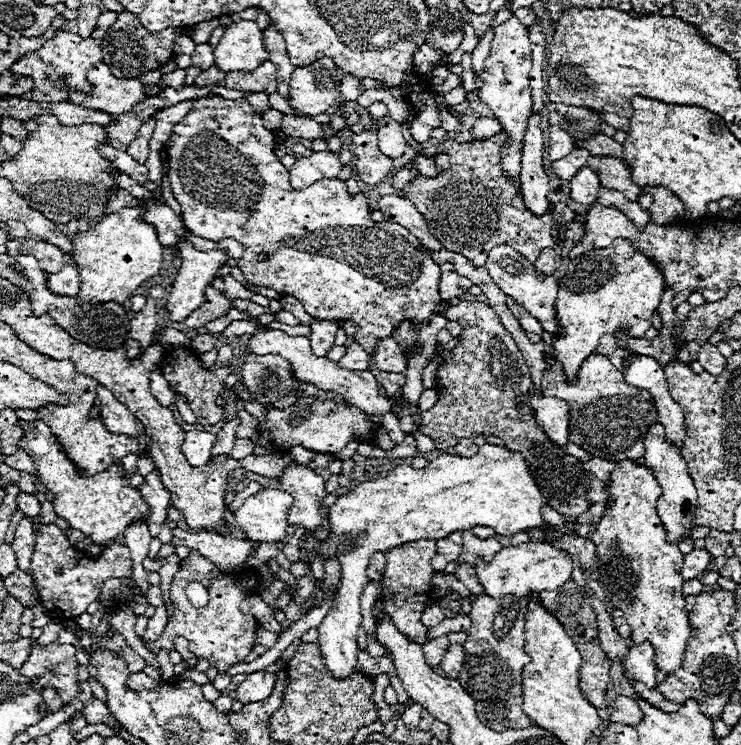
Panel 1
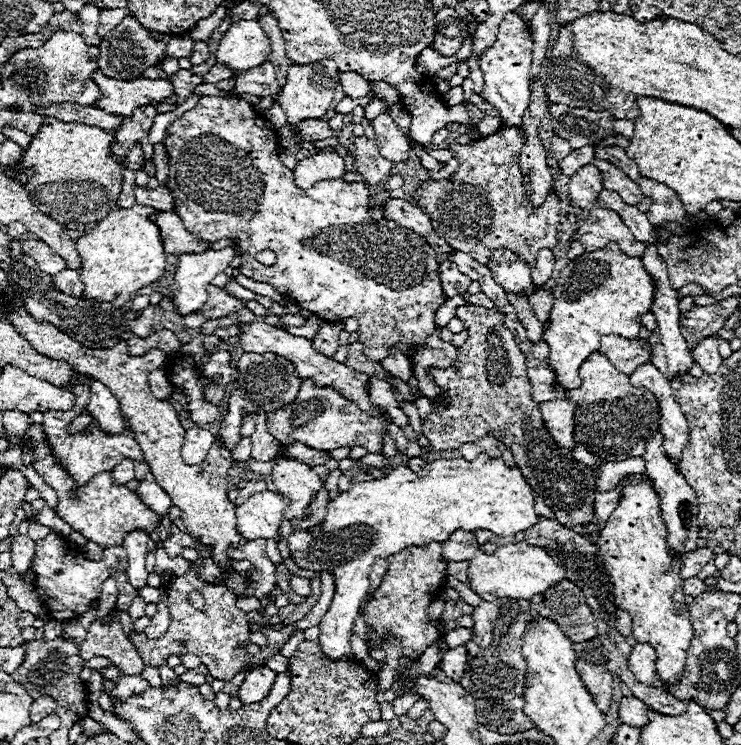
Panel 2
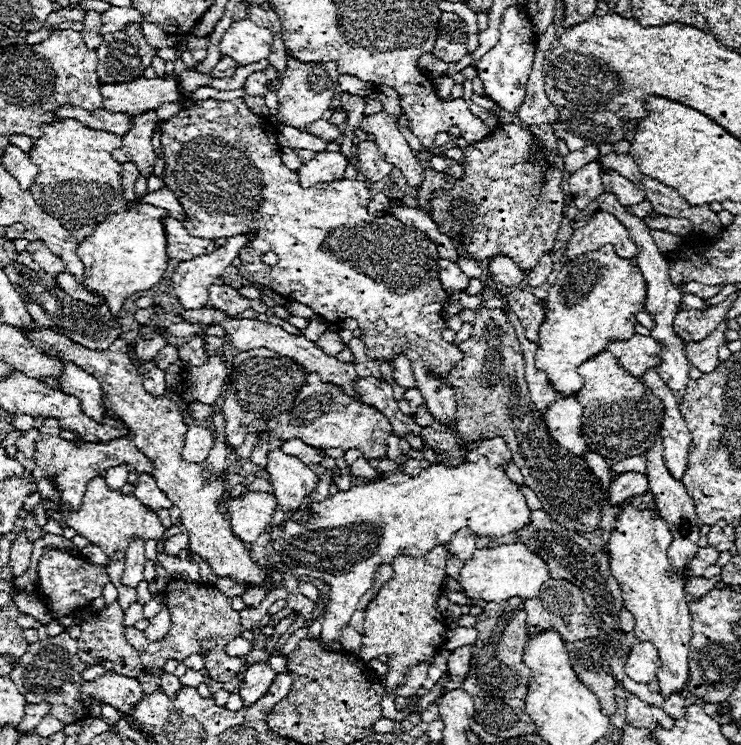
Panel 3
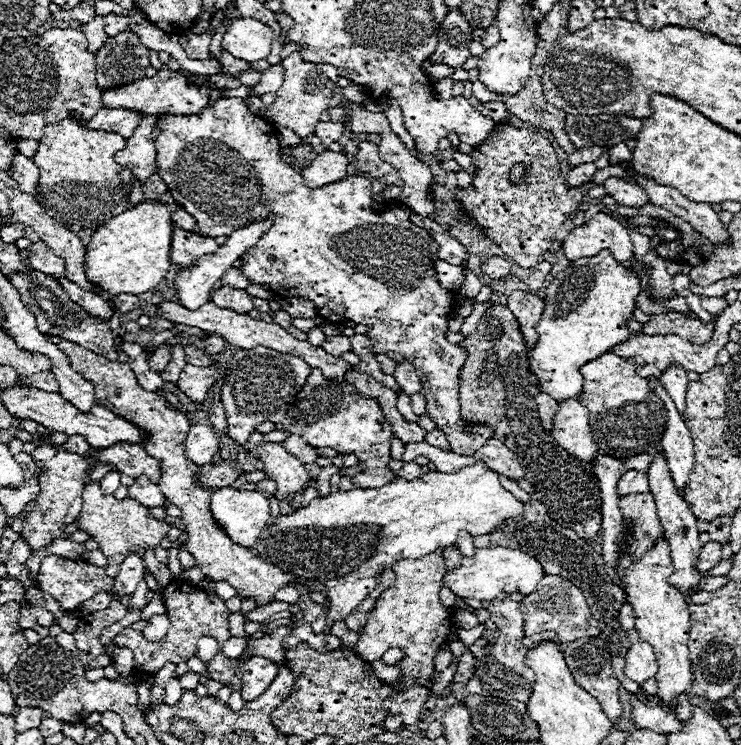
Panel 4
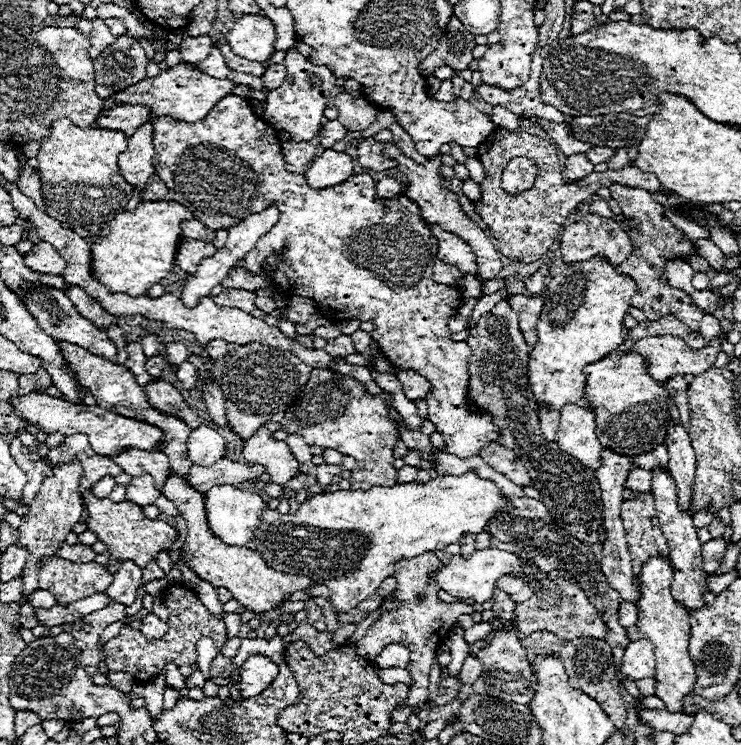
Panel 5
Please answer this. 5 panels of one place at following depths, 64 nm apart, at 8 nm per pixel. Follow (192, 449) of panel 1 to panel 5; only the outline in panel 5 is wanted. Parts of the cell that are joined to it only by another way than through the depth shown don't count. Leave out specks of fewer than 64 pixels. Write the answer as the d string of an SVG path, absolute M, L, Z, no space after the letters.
M198 426L188 436L188 458L198 466L212 466L224 458L226 440L212 426Z

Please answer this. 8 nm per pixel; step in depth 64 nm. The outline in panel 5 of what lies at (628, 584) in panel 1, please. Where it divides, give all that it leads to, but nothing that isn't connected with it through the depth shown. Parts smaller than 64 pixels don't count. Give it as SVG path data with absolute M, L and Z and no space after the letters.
M652 558L646 562L640 580L636 580L636 586L642 592L642 600L638 604L638 628L644 638L650 638L654 644L654 654L656 654L656 690L654 696L658 696L664 706L670 712L682 712L684 696L692 694L696 686L696 668L694 662L688 654L688 644L690 644L690 624L688 624L688 614L670 594L672 586L672 568L664 558Z

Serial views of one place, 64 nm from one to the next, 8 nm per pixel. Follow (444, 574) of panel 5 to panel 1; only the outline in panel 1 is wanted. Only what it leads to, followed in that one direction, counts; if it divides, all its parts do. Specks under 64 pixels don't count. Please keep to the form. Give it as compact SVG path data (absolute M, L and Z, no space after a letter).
M524 542L518 546L502 548L490 562L476 558L474 566L476 578L484 588L484 594L490 598L500 598L504 594L512 594L518 598L528 598L534 592L542 590L558 590L564 582L570 580L572 562L566 552L546 544L546 542Z

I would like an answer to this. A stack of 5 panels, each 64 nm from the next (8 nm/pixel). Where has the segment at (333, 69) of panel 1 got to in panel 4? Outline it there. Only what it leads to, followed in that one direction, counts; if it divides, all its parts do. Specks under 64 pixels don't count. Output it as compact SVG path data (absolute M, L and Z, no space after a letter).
M298 52L284 58L282 66L284 66L284 84L280 86L280 90L274 92L274 104L266 108L266 114L262 118L274 124L276 128L290 128L300 138L308 138L314 134L314 128L320 122L320 116L330 108L328 102L340 78L338 70L330 64L304 62Z

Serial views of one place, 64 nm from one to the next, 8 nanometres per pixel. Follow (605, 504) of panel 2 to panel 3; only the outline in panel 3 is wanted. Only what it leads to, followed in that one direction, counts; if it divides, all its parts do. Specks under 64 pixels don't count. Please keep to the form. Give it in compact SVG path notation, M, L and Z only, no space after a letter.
M624 472L610 488L610 502L612 504L620 504L622 500L648 492L648 478L646 474L638 474L638 472Z

